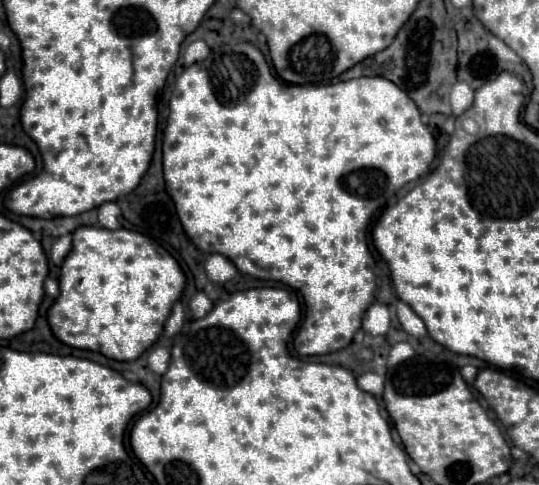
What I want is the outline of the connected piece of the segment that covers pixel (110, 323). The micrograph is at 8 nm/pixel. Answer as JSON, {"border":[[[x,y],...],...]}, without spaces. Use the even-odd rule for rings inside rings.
{"border":[[[79,227],[73,233],[73,249],[61,267],[61,295],[47,319],[57,339],[71,347],[133,361],[161,335],[173,303],[185,289],[185,279],[177,259],[165,249],[159,253],[157,245],[137,231]]]}

